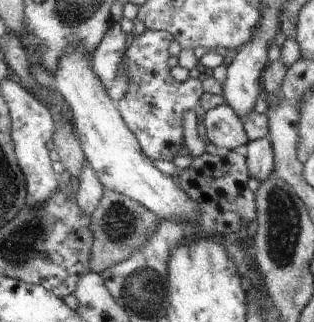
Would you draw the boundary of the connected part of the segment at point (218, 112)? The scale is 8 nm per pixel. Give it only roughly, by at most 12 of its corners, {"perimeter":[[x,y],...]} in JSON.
{"perimeter":[[227,103],[205,113],[204,136],[244,151],[244,122]]}

